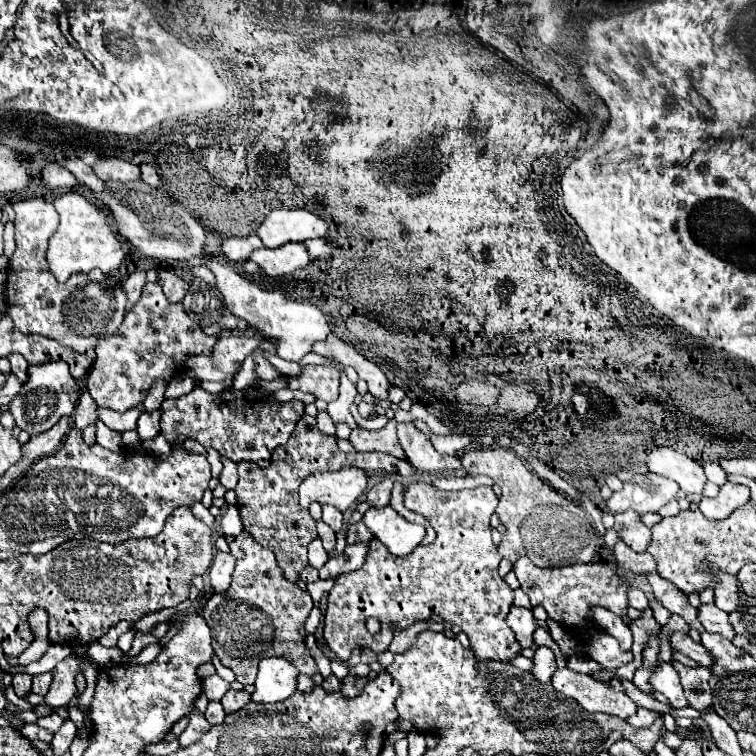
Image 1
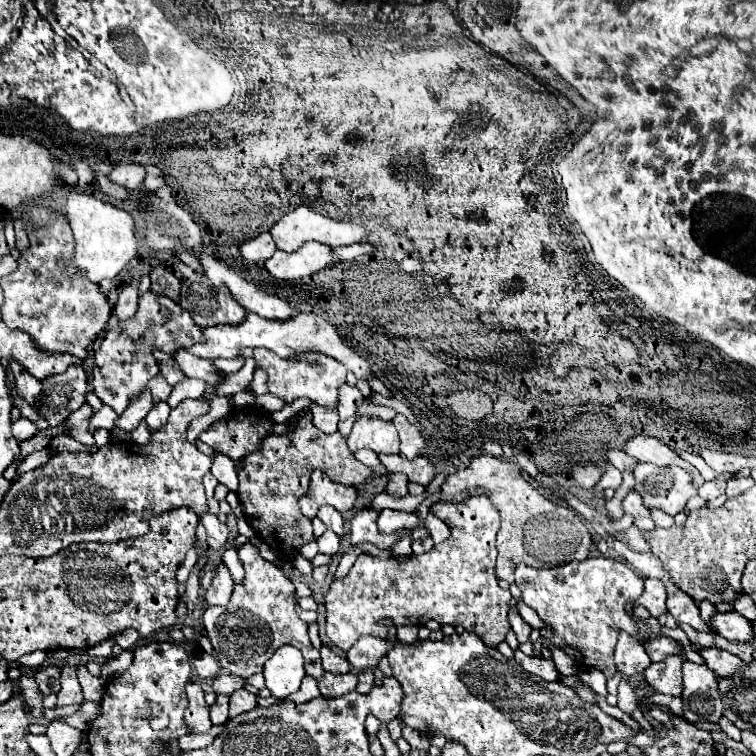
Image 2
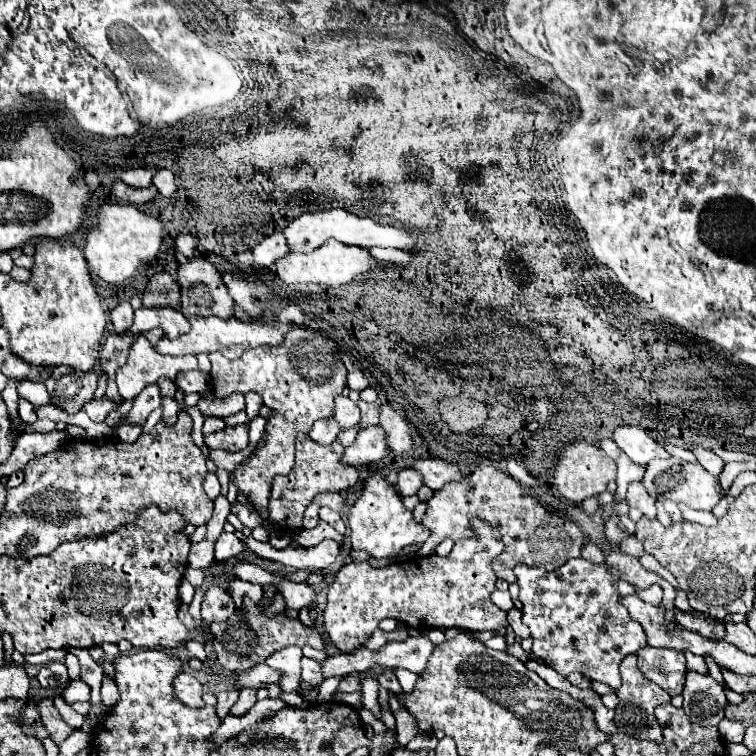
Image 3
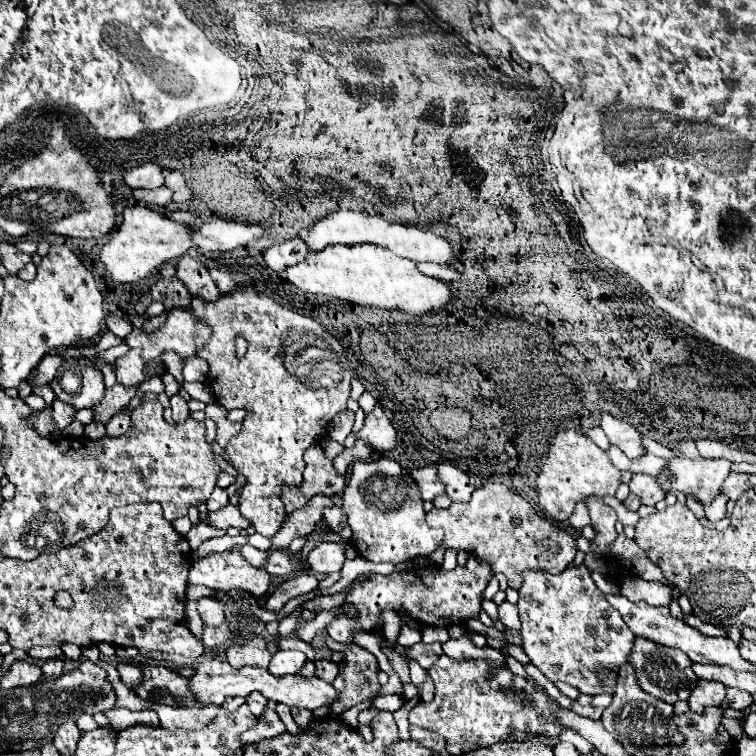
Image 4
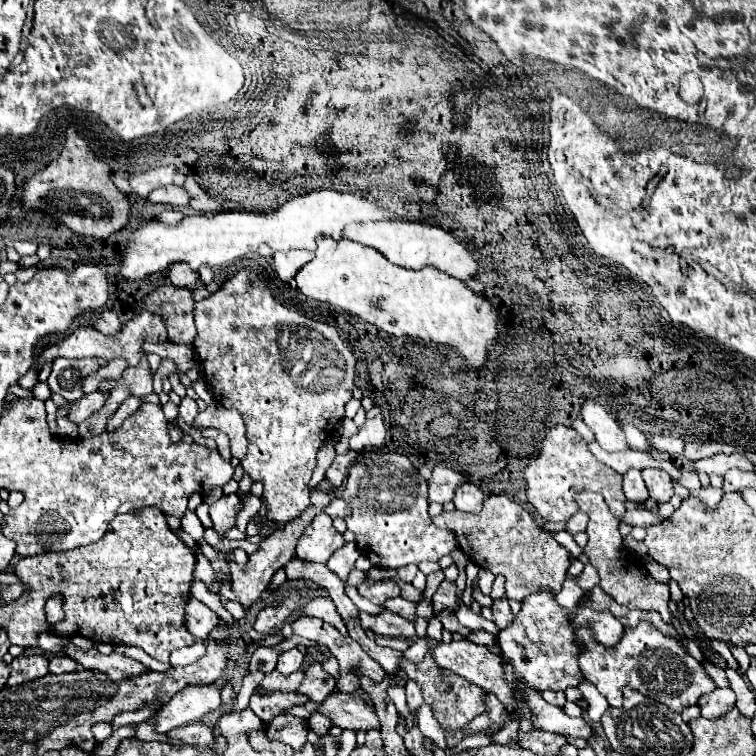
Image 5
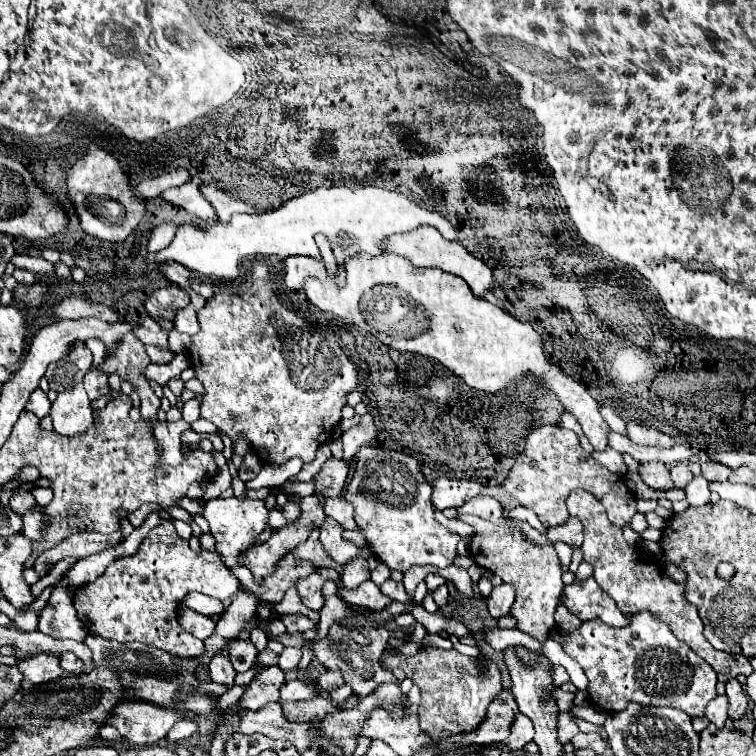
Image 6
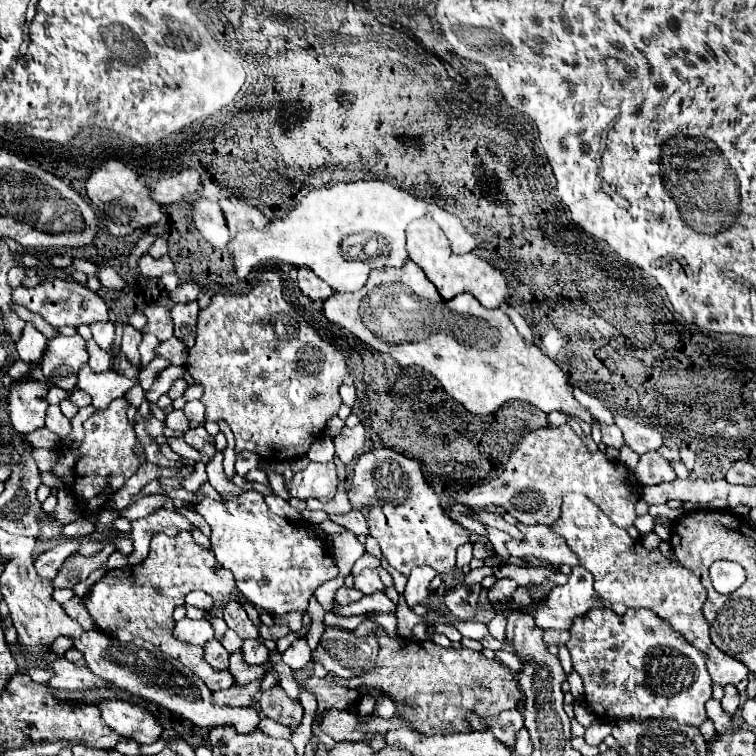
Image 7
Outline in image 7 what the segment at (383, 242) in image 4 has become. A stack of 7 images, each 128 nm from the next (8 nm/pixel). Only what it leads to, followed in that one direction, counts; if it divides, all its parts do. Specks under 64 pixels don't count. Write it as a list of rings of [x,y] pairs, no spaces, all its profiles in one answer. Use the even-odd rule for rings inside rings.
[[[420,218],[420,220],[412,222],[406,230],[406,236],[408,236],[406,248],[408,248],[410,260],[414,260],[424,270],[424,274],[436,286],[436,290],[440,292],[440,296],[444,300],[450,300],[456,294],[468,292],[486,308],[500,308],[504,302],[508,302],[510,294],[508,294],[508,288],[506,288],[504,274],[498,272],[496,268],[492,268],[486,260],[478,258],[476,254],[456,256],[450,250],[448,238],[444,236],[444,232],[438,228],[438,224],[434,220]]]

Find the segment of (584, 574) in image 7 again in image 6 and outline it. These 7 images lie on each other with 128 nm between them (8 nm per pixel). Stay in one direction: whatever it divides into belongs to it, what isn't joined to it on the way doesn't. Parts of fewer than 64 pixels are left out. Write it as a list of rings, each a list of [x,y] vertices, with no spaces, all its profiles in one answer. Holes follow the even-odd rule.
[[[592,576],[586,580],[576,580],[564,588],[564,606],[580,620],[600,618],[616,628],[628,624],[628,618]]]

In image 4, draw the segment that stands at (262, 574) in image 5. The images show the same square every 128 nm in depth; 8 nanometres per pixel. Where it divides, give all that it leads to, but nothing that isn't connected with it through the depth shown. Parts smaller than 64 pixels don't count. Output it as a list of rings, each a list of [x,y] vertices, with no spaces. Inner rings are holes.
[[[318,494],[304,508],[288,514],[282,528],[270,538],[270,542],[272,542],[270,550],[288,548],[294,538],[304,538],[310,532],[314,532],[316,522],[322,518],[322,510],[328,508],[328,506],[332,506],[332,500],[328,496]]]

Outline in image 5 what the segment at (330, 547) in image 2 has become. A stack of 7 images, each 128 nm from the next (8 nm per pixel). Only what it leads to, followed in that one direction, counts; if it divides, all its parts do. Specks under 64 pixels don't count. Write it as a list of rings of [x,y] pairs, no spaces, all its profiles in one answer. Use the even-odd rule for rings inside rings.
[[[348,542],[348,544],[344,544],[340,550],[336,550],[336,552],[332,554],[332,558],[328,560],[328,568],[330,568],[342,582],[346,582],[346,580],[348,580],[348,574],[350,574],[350,570],[354,568],[354,562],[356,562],[358,556],[360,556],[360,550],[356,548],[356,544],[354,544],[354,542]]]

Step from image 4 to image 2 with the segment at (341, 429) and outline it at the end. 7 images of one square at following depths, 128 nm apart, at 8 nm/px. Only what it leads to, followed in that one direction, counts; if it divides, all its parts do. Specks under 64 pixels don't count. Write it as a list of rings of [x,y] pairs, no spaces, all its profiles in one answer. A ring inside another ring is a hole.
[[[343,384],[339,389],[338,412],[340,420],[346,420],[350,416],[356,416],[358,406],[364,402],[364,397],[356,386]]]

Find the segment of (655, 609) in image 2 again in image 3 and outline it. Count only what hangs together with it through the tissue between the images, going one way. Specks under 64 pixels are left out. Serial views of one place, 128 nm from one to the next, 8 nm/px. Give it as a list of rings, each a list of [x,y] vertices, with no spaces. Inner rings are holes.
[[[652,584],[650,588],[634,586],[634,590],[636,590],[638,598],[644,600],[644,602],[650,602],[650,604],[660,604],[662,602],[662,588],[658,584]]]

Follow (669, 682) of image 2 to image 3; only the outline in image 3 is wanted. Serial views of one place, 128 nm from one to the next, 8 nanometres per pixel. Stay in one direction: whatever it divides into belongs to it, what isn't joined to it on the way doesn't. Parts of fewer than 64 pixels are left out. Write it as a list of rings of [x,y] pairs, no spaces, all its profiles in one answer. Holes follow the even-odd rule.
[[[644,646],[640,648],[640,652],[636,652],[636,656],[638,668],[646,680],[658,684],[670,696],[682,694],[688,672],[682,652]]]

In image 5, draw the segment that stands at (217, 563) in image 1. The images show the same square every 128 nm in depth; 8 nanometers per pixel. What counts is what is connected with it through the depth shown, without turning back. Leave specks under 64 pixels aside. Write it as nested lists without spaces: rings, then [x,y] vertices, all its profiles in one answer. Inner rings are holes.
[[[196,598],[188,600],[186,614],[184,614],[184,626],[186,626],[186,630],[192,636],[204,638],[204,636],[208,636],[208,632],[212,632],[212,628],[216,624],[218,624],[216,612],[212,612],[208,606],[204,606],[202,602],[198,602]]]

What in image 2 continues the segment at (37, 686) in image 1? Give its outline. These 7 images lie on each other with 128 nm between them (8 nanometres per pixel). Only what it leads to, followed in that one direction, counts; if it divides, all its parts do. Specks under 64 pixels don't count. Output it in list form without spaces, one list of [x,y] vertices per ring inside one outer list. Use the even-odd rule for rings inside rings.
[[[42,666],[36,670],[34,680],[38,684],[38,688],[42,690],[42,694],[58,694],[60,690],[60,666]]]

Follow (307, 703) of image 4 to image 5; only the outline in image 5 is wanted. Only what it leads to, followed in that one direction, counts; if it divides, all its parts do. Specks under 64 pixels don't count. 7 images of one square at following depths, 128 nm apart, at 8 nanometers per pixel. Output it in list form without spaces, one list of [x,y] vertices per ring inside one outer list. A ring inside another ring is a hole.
[[[220,684],[210,686],[186,686],[170,702],[166,702],[156,712],[154,730],[160,734],[170,732],[172,728],[192,724],[206,714],[220,708]],[[332,694],[318,708],[320,714],[326,714],[334,720],[336,726],[348,730],[380,730],[378,716],[362,698],[350,698],[348,694]]]

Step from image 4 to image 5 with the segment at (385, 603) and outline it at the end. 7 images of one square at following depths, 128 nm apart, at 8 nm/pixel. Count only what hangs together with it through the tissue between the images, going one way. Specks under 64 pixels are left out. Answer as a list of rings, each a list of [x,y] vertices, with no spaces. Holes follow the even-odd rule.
[[[392,580],[382,582],[366,582],[358,586],[358,594],[374,604],[384,604],[388,598],[400,596],[400,588]],[[444,580],[440,584],[440,588],[436,590],[436,594],[432,596],[432,604],[434,604],[434,612],[440,612],[444,608],[450,608],[450,610],[456,610],[456,584]]]

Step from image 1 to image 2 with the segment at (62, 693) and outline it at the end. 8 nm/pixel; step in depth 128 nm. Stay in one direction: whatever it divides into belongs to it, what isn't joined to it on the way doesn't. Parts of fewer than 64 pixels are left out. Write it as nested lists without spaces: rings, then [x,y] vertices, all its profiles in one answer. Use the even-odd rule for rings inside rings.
[[[62,666],[64,668],[64,676],[60,678],[60,692],[58,696],[58,706],[68,706],[68,704],[80,704],[84,702],[78,678],[76,678],[76,666]]]

